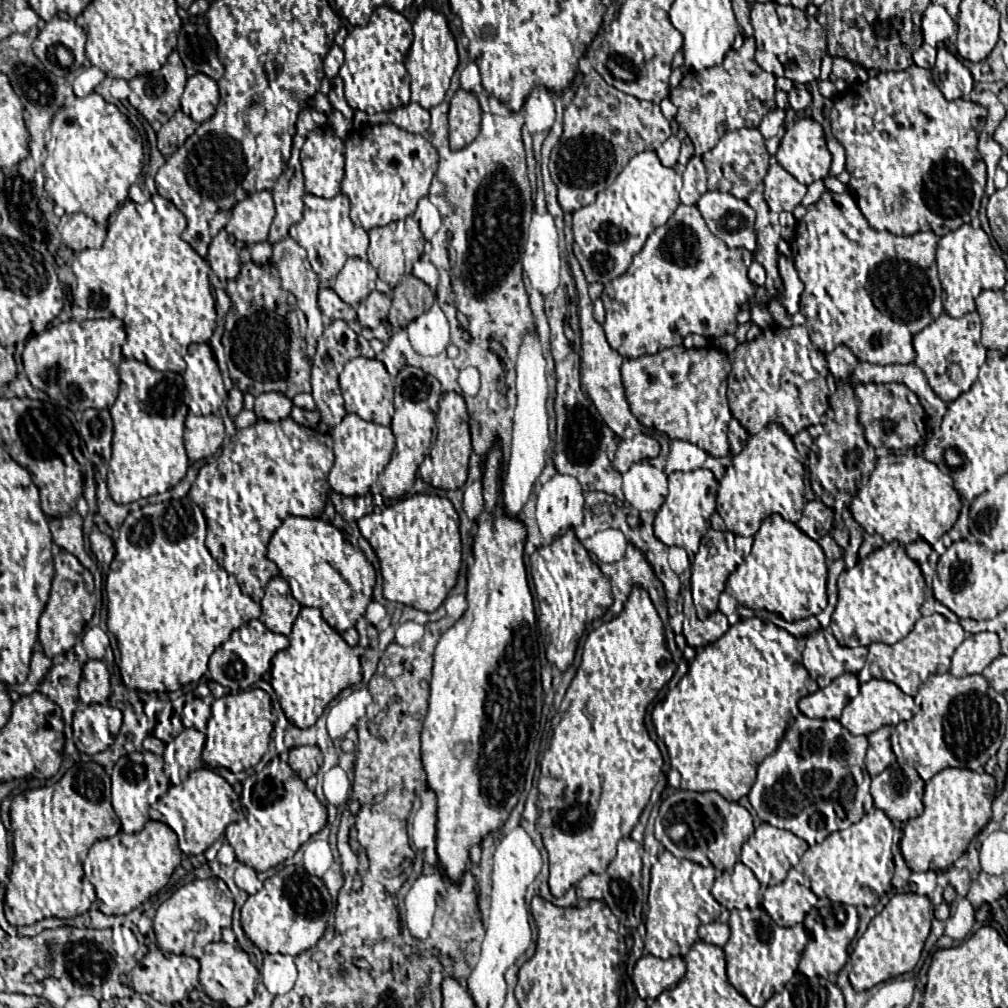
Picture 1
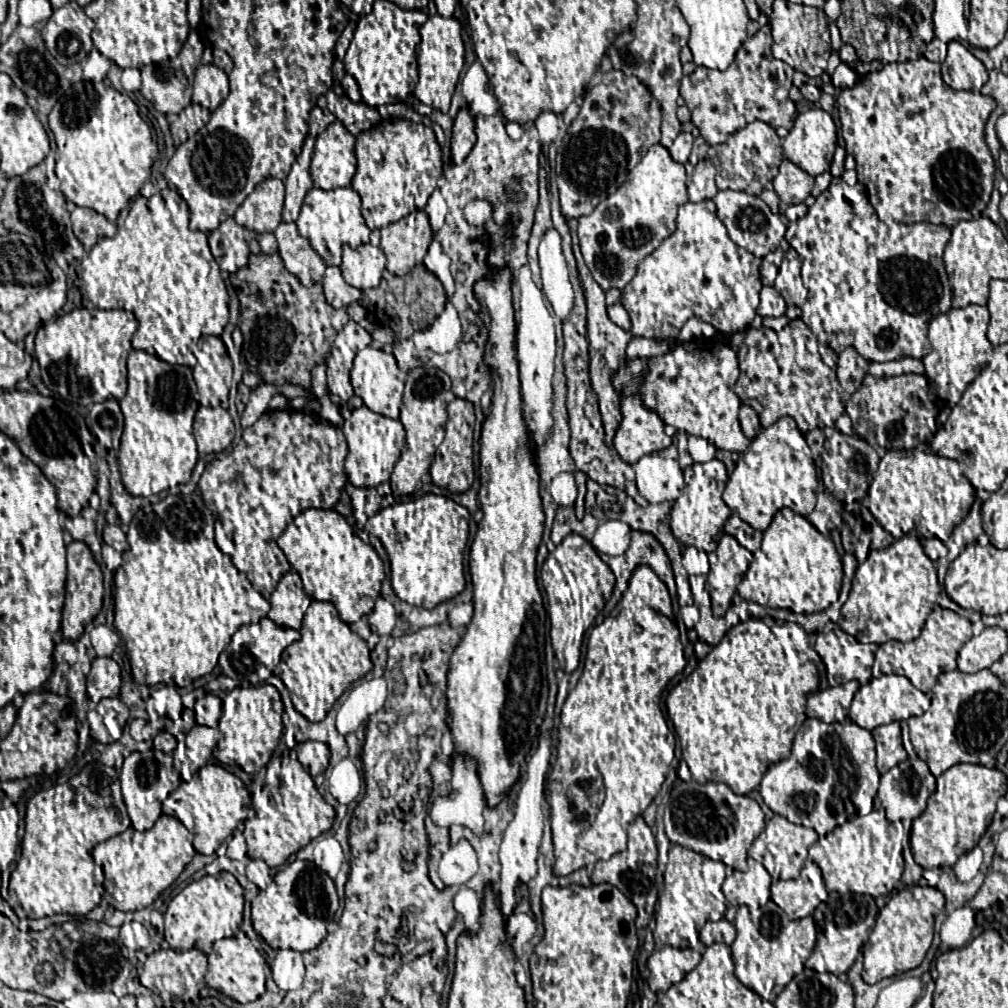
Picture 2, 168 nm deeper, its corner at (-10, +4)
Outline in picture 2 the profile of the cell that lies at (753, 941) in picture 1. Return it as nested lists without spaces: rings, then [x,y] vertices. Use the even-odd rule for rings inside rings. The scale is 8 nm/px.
[[[747,905],[736,908],[734,925],[736,925],[738,935],[736,935],[736,941],[732,943],[732,957],[734,957],[734,965],[736,965],[734,973],[748,989],[754,989],[754,993],[758,993],[762,999],[774,1001],[778,997],[778,993],[792,981],[792,977],[804,969],[804,963],[816,945],[814,919],[813,917],[804,917],[804,919],[792,921],[786,917],[786,913],[778,905],[766,905],[766,911],[762,911],[762,907],[753,909]]]

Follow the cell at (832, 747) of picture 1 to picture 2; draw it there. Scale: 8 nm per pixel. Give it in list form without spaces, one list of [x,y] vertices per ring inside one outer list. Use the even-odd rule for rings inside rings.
[[[806,719],[798,729],[788,759],[782,759],[768,767],[760,783],[760,795],[764,803],[778,815],[796,825],[814,829],[820,837],[830,833],[840,819],[846,819],[844,801],[840,793],[834,793],[832,779],[844,779],[844,771],[864,771],[870,779],[880,779],[876,769],[876,749],[872,733],[856,723],[824,723],[818,719]]]

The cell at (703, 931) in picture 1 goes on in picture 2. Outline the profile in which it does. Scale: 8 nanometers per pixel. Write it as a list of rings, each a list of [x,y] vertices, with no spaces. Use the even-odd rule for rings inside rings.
[[[726,919],[717,922],[708,921],[700,930],[700,939],[707,947],[716,942],[732,945],[732,941],[736,939],[736,929]],[[708,929],[710,929],[710,935],[708,935]]]

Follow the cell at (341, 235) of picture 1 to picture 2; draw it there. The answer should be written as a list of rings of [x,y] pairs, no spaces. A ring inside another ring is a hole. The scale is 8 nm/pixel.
[[[342,187],[332,191],[310,189],[304,199],[296,225],[300,235],[308,237],[310,245],[326,261],[326,265],[334,267],[342,263],[342,245],[350,245],[352,249],[356,249],[358,245],[370,243],[370,233],[372,233],[364,223],[364,217],[360,213],[360,197],[352,187]]]

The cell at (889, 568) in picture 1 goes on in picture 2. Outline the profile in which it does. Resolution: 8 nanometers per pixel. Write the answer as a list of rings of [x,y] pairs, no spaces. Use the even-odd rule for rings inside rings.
[[[914,531],[886,549],[870,550],[868,556],[854,573],[850,597],[842,605],[838,625],[862,643],[880,645],[890,639],[916,639],[940,595],[934,563],[924,553]]]

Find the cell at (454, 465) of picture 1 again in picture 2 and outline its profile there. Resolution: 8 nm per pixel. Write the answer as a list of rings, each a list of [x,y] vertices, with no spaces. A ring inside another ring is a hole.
[[[452,399],[448,403],[448,423],[446,423],[446,439],[438,447],[434,461],[430,467],[430,475],[433,483],[444,489],[450,489],[454,493],[466,491],[474,483],[474,427],[470,425],[474,421],[474,407],[468,399]]]

